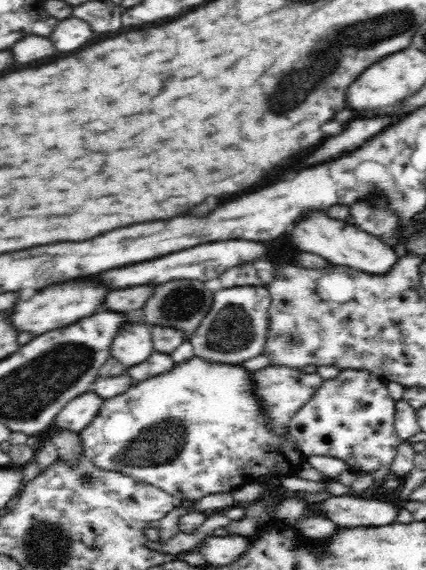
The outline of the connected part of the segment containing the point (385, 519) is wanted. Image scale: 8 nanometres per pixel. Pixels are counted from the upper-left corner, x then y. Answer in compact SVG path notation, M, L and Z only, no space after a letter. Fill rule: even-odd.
M331 496L329 500L309 505L307 510L325 514L341 528L357 528L357 526L385 526L395 523L399 508L384 502L383 499L363 500L347 496Z

